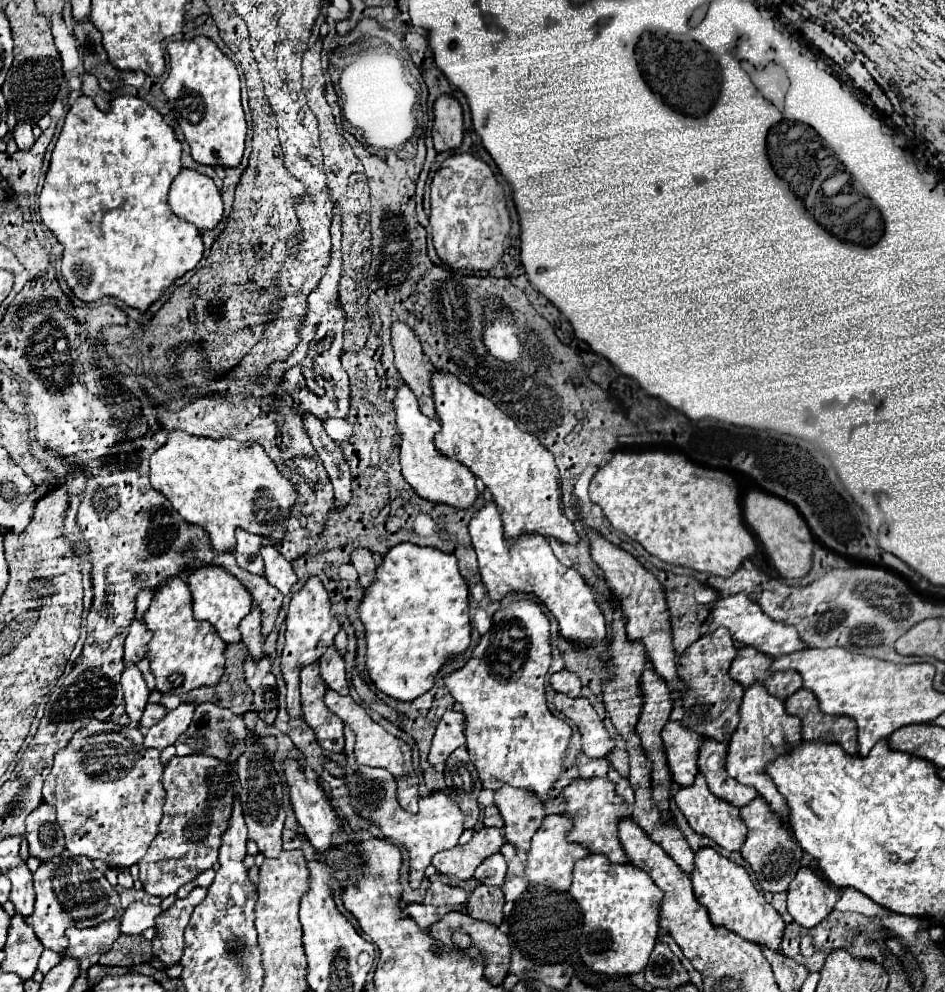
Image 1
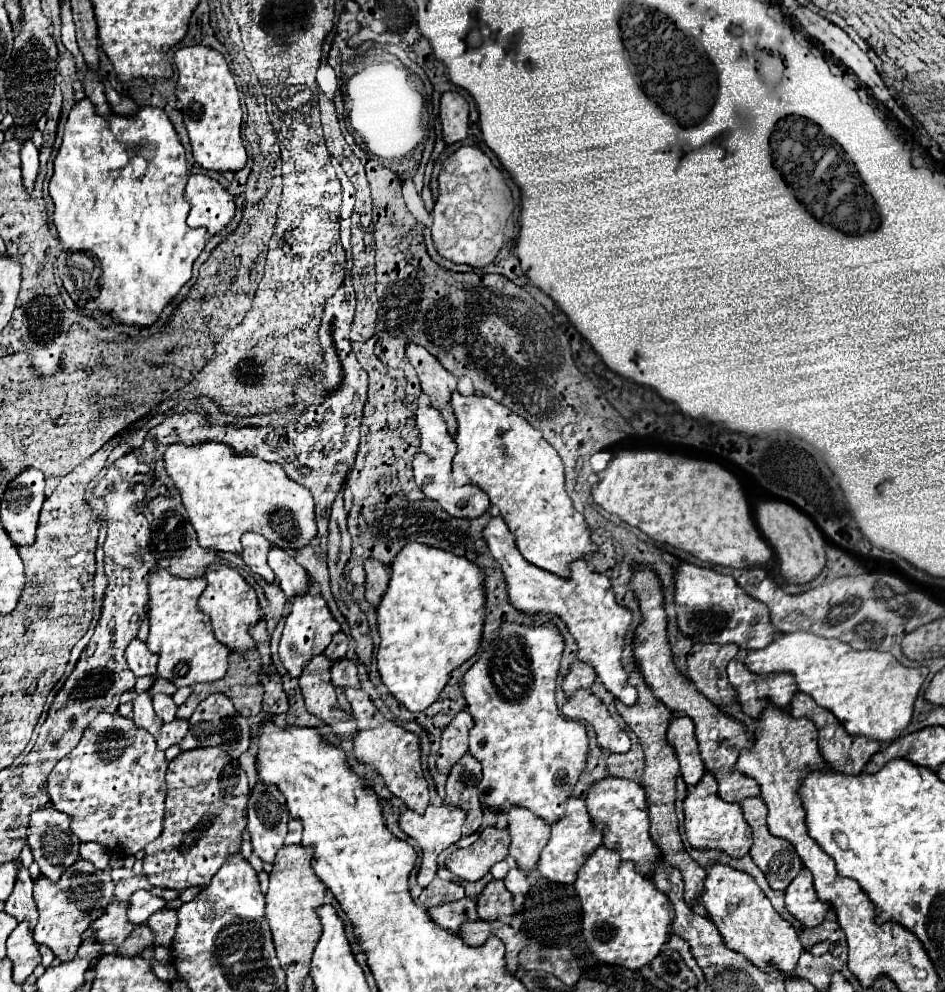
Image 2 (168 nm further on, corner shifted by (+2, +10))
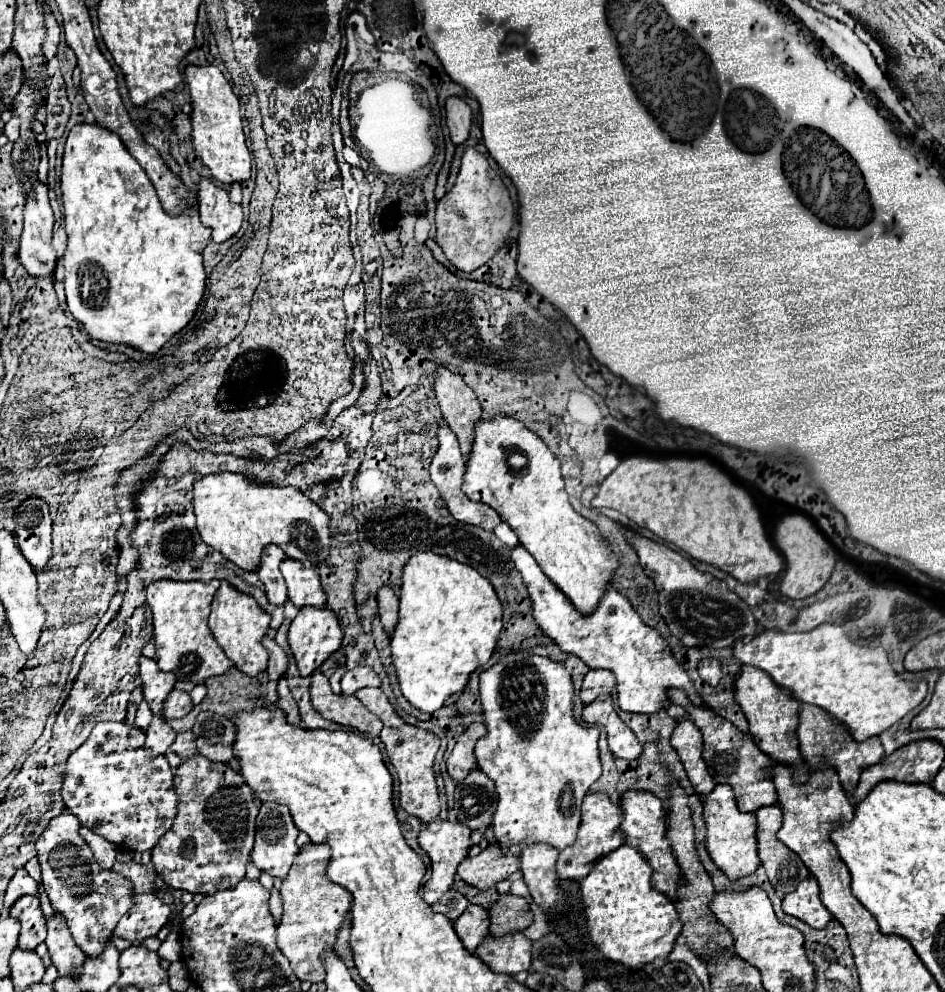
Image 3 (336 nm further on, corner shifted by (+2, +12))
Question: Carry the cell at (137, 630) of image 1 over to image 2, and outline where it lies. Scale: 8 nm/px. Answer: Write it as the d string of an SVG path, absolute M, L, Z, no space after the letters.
M132 639L132 643L126 647L124 651L124 657L126 657L126 663L130 667L130 671L136 675L136 677L142 677L142 675L152 675L156 677L156 655L148 649L148 645L140 639Z

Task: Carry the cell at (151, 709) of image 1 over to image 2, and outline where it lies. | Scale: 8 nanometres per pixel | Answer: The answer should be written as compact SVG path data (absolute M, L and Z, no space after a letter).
M162 693L154 695L154 697L152 697L152 705L154 705L156 715L158 715L162 721L168 723L168 721L172 721L172 719L176 717L176 703L172 701L170 695L162 695Z

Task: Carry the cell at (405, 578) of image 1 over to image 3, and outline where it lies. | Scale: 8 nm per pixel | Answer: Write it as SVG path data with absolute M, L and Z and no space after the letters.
M416 553L404 567L400 587L400 621L392 635L392 661L398 673L404 697L420 711L434 713L448 703L452 695L460 695L470 675L492 657L502 629L502 605L494 587L476 569L436 553Z

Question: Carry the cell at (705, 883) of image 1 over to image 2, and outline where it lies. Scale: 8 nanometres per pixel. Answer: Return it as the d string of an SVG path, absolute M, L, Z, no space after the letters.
M712 863L704 869L706 879L702 901L712 923L718 927L724 945L742 953L752 965L760 969L766 969L768 963L774 963L784 975L794 975L794 967L802 951L796 929L778 915L772 903L768 903L768 897L756 885L754 877L724 863Z

